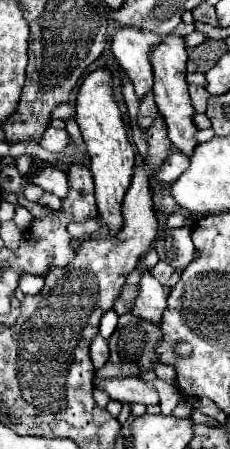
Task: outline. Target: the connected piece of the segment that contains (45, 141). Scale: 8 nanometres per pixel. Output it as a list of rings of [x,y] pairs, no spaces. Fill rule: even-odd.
[[[49,126],[47,132],[41,136],[39,144],[47,152],[61,152],[69,144],[69,134],[67,134],[67,130],[55,130],[55,128]]]

